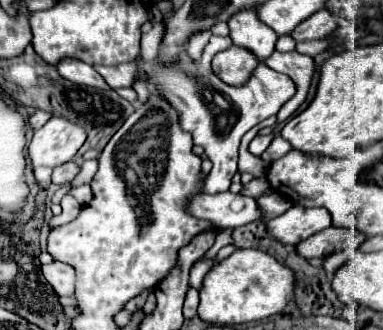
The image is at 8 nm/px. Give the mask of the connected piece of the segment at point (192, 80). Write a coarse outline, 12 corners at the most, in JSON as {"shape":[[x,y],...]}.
{"shape":[[212,35],[198,63],[148,65],[154,85],[204,147],[204,193],[228,191],[242,137],[296,93],[258,65],[242,87],[210,61]]}

